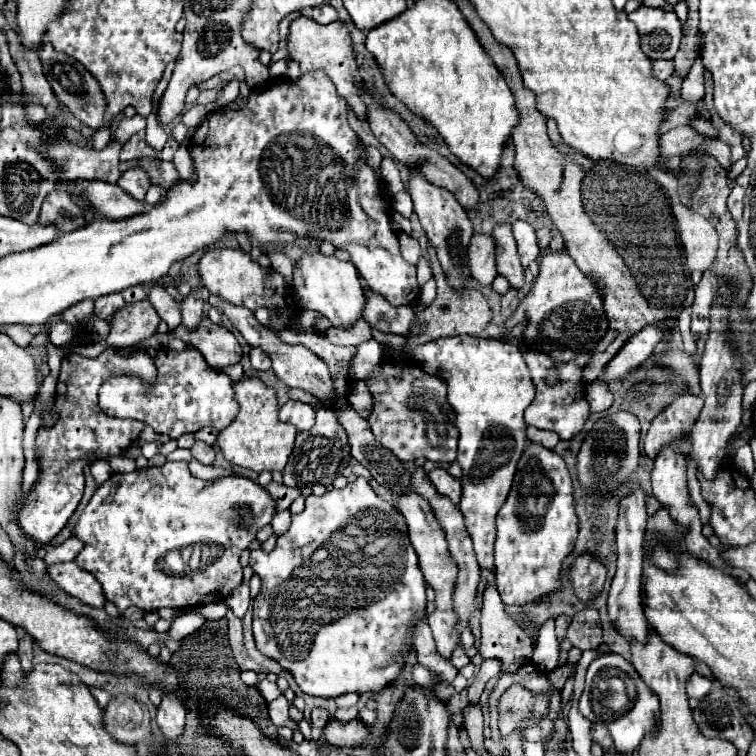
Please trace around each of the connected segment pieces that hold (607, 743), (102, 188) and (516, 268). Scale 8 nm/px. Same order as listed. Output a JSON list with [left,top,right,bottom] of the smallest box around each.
[[591,723,615,753],[87,181,149,219],[493,225,525,289]]

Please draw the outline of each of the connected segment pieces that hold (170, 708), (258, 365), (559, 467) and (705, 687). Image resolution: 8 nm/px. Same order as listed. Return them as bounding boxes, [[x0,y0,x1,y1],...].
[[157,695,185,739],[249,349,271,371],[495,441,579,605],[687,673,711,699]]

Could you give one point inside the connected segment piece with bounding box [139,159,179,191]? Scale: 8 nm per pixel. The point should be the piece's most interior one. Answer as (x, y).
(164, 174)

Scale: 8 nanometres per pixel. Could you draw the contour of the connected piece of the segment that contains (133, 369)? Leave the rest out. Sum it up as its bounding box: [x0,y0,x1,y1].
[19,349,155,543]

